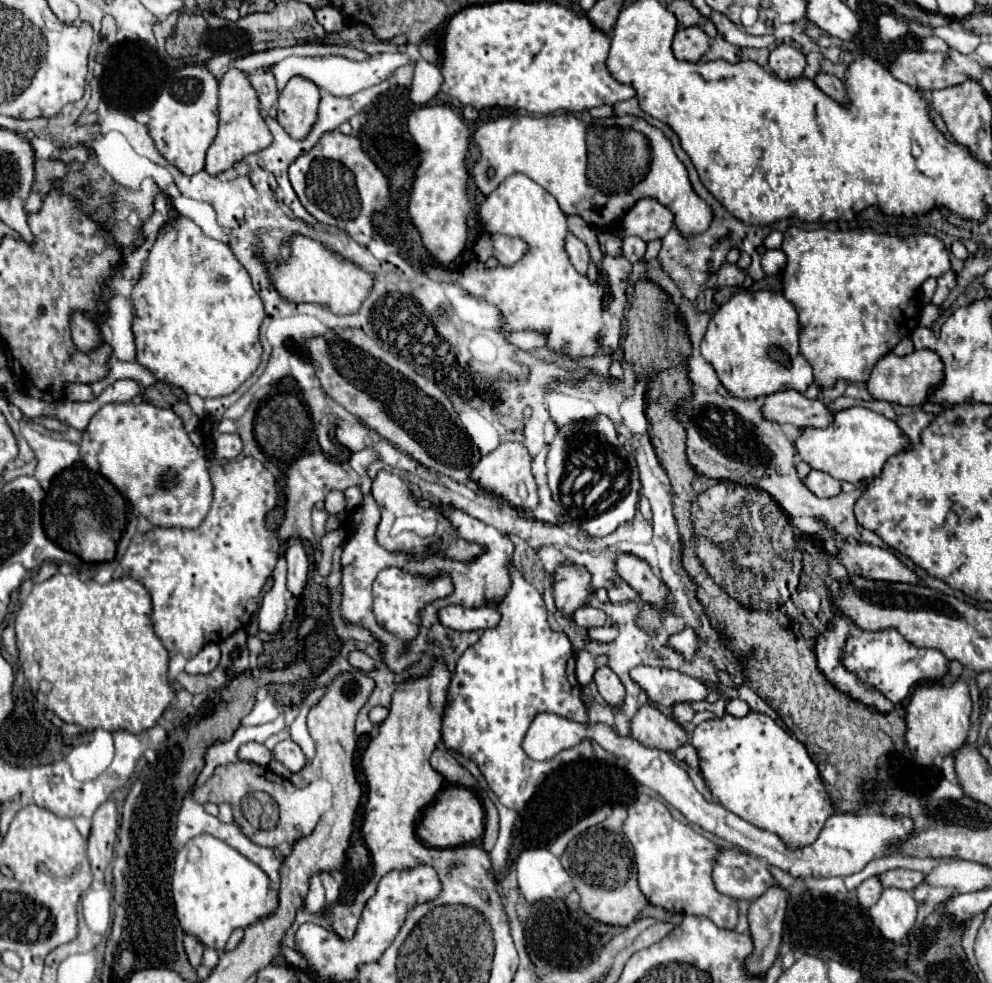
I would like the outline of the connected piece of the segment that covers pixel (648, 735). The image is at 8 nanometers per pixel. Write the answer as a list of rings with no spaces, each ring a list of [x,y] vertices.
[[[644,704],[634,714],[630,720],[630,734],[644,746],[666,752],[674,752],[690,740],[686,730],[674,718],[664,716],[650,704]]]

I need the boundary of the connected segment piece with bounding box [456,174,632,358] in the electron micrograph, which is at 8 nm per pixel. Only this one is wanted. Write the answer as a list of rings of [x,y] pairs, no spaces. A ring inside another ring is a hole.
[[[524,174],[508,176],[480,206],[480,216],[490,230],[514,232],[512,236],[526,240],[528,250],[526,256],[510,268],[486,268],[478,262],[470,262],[458,272],[458,286],[470,296],[484,298],[488,304],[498,306],[504,332],[540,332],[546,336],[546,346],[552,352],[570,358],[614,354],[620,346],[620,326],[626,310],[626,288],[632,264],[623,256],[604,256],[602,274],[606,274],[610,288],[608,306],[604,306],[606,282],[602,278],[590,282],[564,258],[564,232],[568,232],[568,226],[556,198]]]

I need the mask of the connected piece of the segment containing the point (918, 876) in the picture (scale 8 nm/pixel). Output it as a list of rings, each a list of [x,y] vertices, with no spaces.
[[[896,868],[896,870],[882,872],[882,874],[878,876],[878,880],[880,880],[880,884],[882,884],[884,888],[896,886],[896,888],[902,888],[902,890],[914,890],[918,884],[922,884],[924,874],[922,874],[922,872],[914,872],[914,870]]]

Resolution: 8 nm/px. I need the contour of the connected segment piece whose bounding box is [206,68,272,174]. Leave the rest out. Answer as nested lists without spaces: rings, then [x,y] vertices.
[[[230,68],[220,80],[220,126],[218,126],[218,136],[214,138],[206,154],[206,172],[220,174],[222,170],[242,160],[244,156],[264,150],[270,144],[272,144],[272,134],[264,124],[264,118],[260,114],[258,94],[250,84],[248,74],[244,74],[238,68]]]

